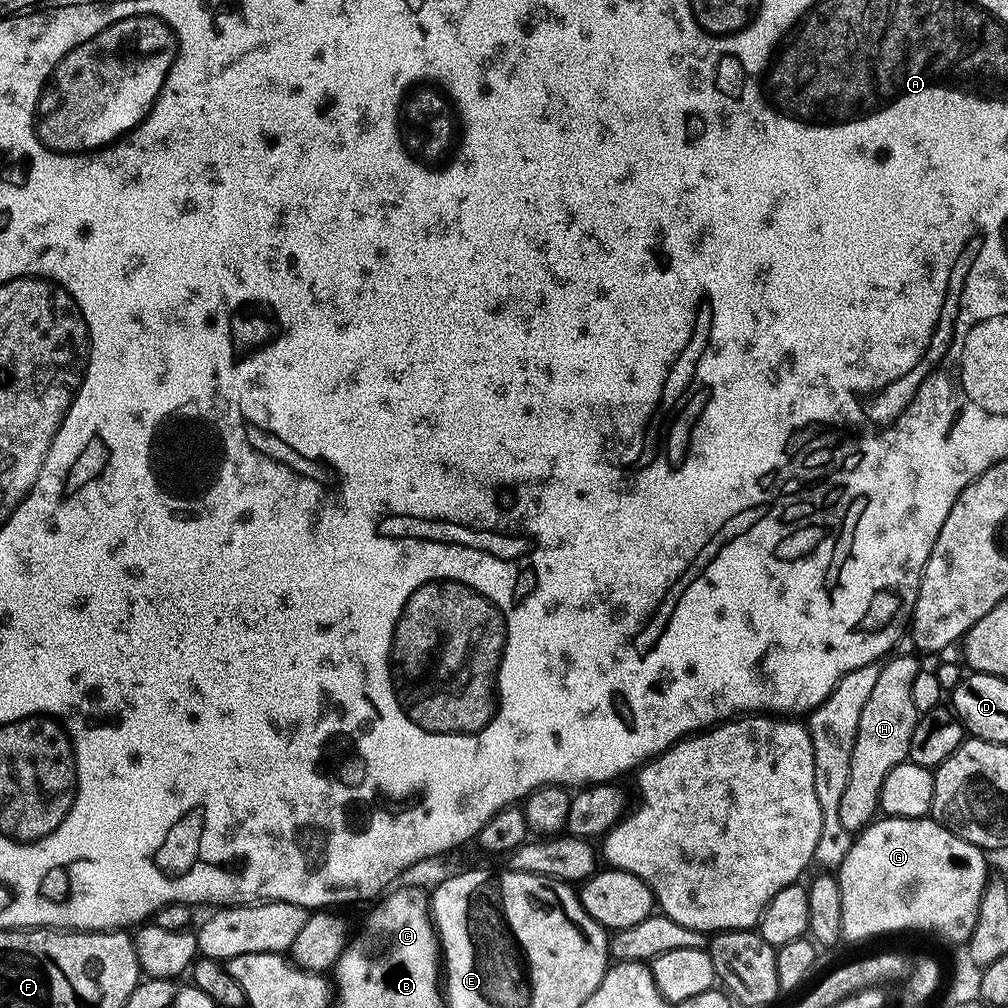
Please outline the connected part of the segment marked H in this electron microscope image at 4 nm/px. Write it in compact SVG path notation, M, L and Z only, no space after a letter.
M893 655L881 667L872 697L866 702L866 710L862 710L850 766L850 786L842 794L842 826L853 834L863 832L877 819L886 778L890 778L899 764L909 763L910 742L914 742L914 730L922 715L922 709L916 705L916 683L920 680L918 661L916 656Z

